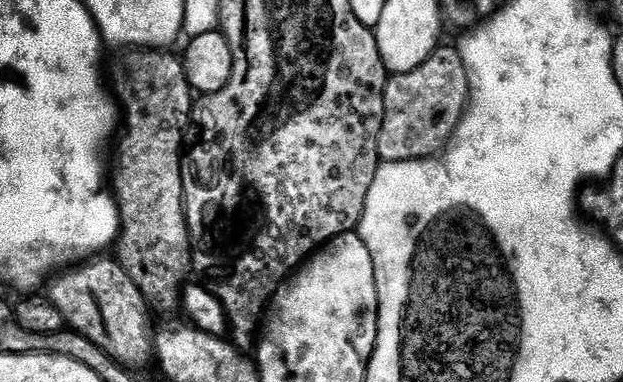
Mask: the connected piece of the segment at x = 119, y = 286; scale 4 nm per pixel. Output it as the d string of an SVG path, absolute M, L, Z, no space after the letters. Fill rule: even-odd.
M102 260L87 261L55 277L49 283L50 303L60 308L69 329L92 340L92 344L108 352L108 356L112 356L123 366L146 366L156 354L156 342L152 334L150 338L151 315L148 313L146 297L140 292L140 288L136 288L132 276L124 272L118 261L98 261Z

